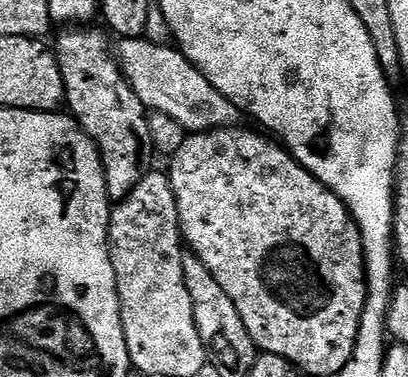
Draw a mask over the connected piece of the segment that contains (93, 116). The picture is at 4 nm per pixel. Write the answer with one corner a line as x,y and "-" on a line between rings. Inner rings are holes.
75,26
60,32
63,33
60,34
59,41
53,44
53,51
59,58
59,69
63,75
66,111
83,127
88,138
95,141
105,170
108,198
112,202
124,200
129,198
137,182
141,182
141,178
152,171
151,159
156,159
157,156
151,137
149,110
143,105
141,98
137,98
137,94
131,89
131,83
120,72
113,44
110,44
112,41
102,31
99,33
95,26

